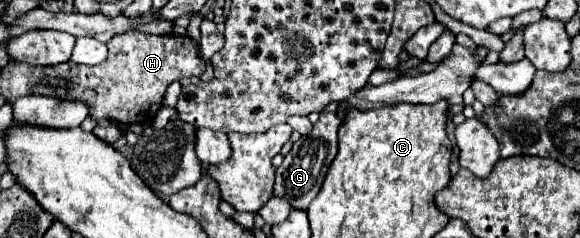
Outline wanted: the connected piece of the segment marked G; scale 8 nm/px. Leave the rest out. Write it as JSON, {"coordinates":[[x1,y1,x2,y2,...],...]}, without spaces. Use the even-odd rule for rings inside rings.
{"coordinates":[[321,113,319,121,313,125,307,137,301,137,293,143,293,149,285,155,285,161,277,167,275,175,275,193,287,197,293,209,307,209,309,203,321,189,321,183,327,175,331,161,337,155,337,131,341,127,341,119,335,113]]}

